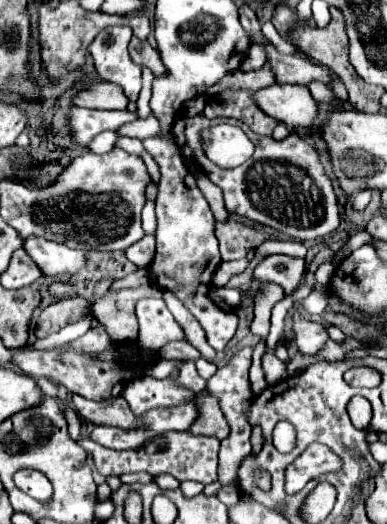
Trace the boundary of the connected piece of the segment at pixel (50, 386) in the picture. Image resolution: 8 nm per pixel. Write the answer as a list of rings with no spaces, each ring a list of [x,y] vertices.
[[[34,377],[36,381],[38,381],[38,387],[42,387],[44,389],[44,395],[50,395],[50,397],[58,397],[58,399],[62,399],[62,403],[64,403],[64,417],[66,417],[66,421],[68,421],[68,433],[70,433],[70,437],[78,443],[78,445],[82,445],[88,453],[92,453],[92,459],[94,459],[94,465],[96,465],[96,469],[98,469],[98,473],[100,475],[104,475],[104,477],[108,477],[108,475],[122,475],[122,473],[132,473],[132,471],[146,471],[146,473],[150,473],[150,475],[156,475],[156,473],[170,473],[170,475],[174,475],[178,481],[186,481],[186,479],[194,479],[194,481],[200,481],[200,483],[214,483],[216,481],[216,467],[218,467],[218,447],[220,447],[220,441],[216,439],[216,437],[202,437],[202,435],[190,435],[188,431],[170,431],[170,433],[164,433],[164,435],[160,435],[160,437],[152,437],[150,441],[146,441],[144,445],[140,445],[138,449],[130,449],[130,451],[112,451],[112,449],[104,449],[104,447],[100,447],[100,445],[96,445],[92,439],[84,439],[82,437],[82,423],[80,423],[80,417],[78,417],[78,413],[70,407],[70,403],[68,403],[68,391],[62,387],[62,385],[54,385],[50,379],[38,379],[38,377]]]

